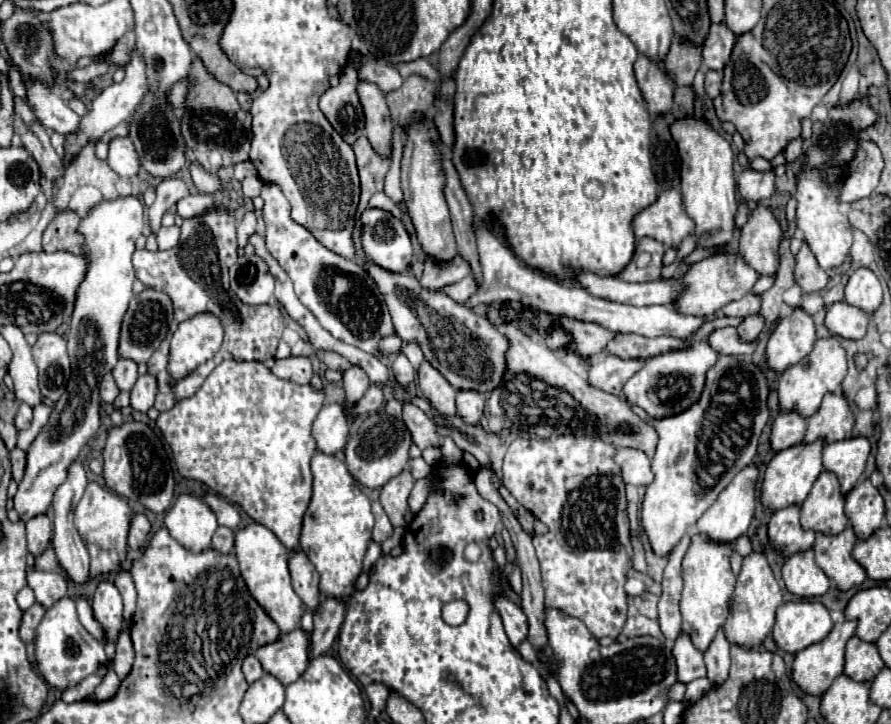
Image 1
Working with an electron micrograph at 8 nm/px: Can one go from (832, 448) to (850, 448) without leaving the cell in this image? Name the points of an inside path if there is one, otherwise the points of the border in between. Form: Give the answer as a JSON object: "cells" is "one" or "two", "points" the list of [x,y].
{"cells":"one","points":[[841,448]]}

